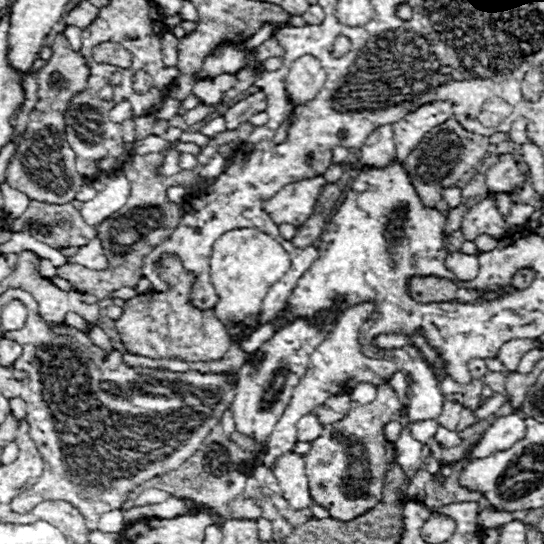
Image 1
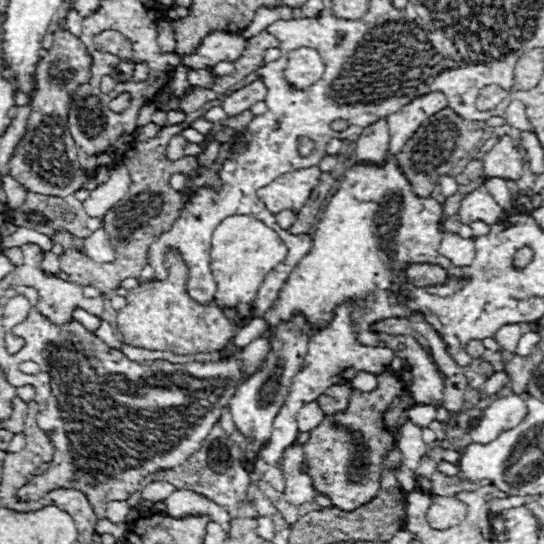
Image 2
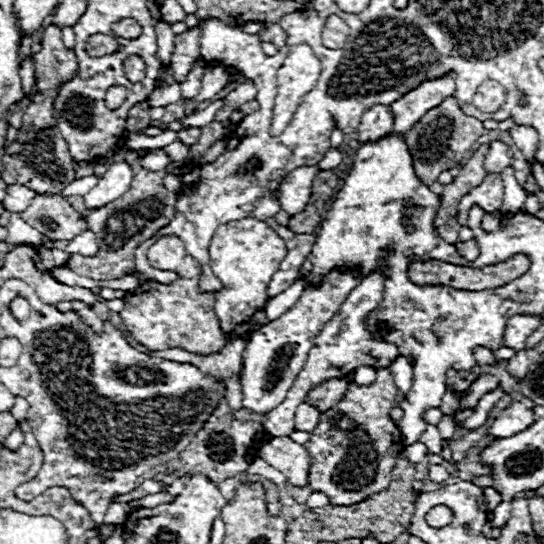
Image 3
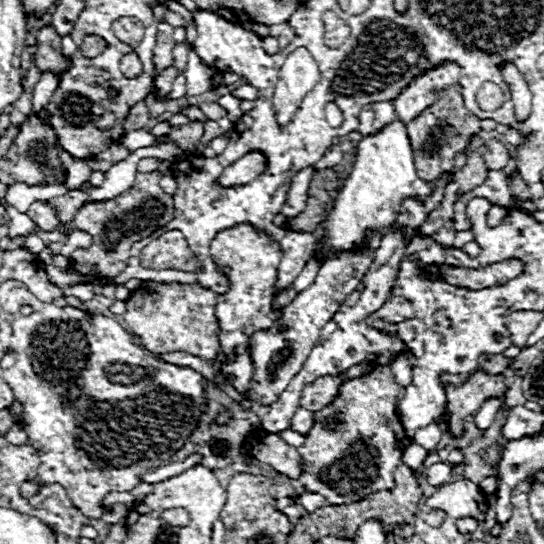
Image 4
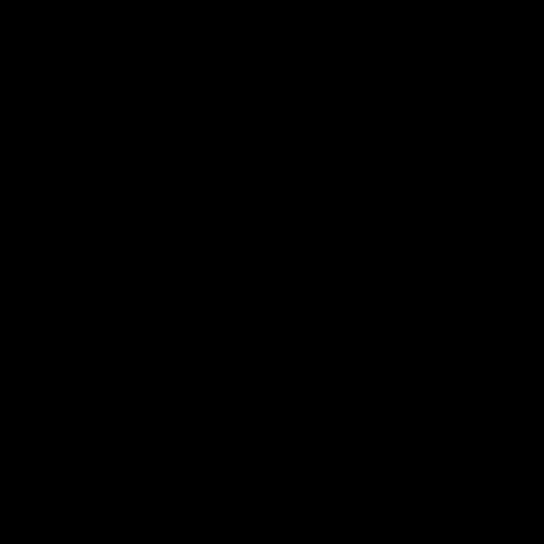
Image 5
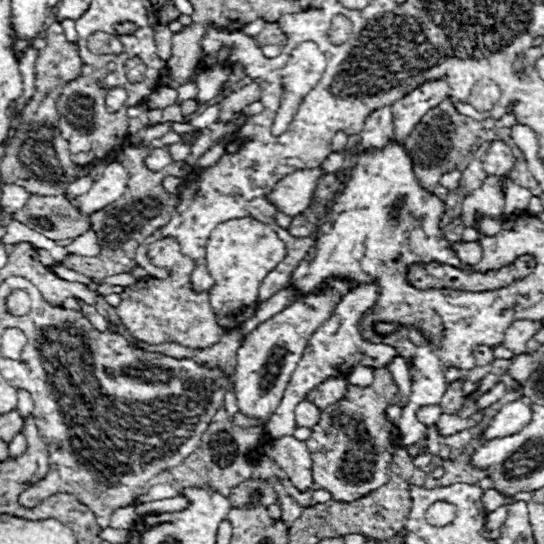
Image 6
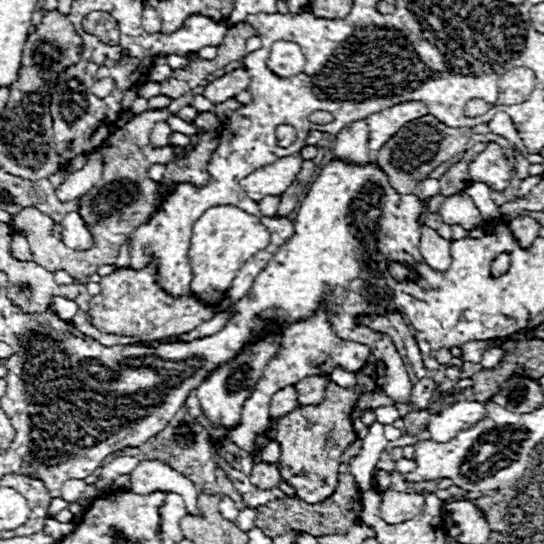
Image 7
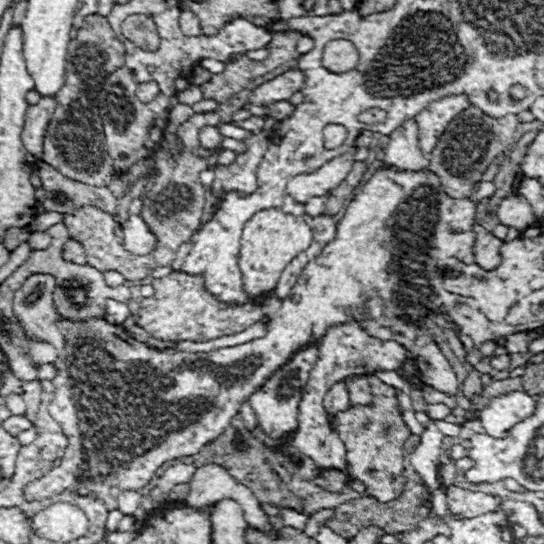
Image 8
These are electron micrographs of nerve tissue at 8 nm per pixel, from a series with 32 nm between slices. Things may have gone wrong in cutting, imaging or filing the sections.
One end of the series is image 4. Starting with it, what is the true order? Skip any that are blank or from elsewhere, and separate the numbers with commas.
4, 3, 6, 1, 2, 7, 8

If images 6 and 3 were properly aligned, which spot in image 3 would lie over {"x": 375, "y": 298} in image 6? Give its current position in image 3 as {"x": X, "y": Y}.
{"x": 377, "y": 296}

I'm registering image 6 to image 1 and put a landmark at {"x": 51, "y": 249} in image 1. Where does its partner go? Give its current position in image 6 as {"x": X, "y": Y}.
{"x": 49, "y": 240}

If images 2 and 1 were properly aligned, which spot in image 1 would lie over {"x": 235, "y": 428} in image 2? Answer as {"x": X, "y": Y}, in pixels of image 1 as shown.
{"x": 235, "y": 434}

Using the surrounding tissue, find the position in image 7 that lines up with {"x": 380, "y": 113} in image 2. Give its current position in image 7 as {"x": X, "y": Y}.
{"x": 360, "y": 111}

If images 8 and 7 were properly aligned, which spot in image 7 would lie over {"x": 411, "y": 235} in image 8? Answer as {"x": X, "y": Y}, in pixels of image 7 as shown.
{"x": 362, "y": 230}

